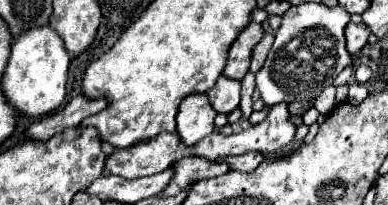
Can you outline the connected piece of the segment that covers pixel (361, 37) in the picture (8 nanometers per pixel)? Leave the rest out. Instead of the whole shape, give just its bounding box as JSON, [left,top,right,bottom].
[345,23,369,55]

